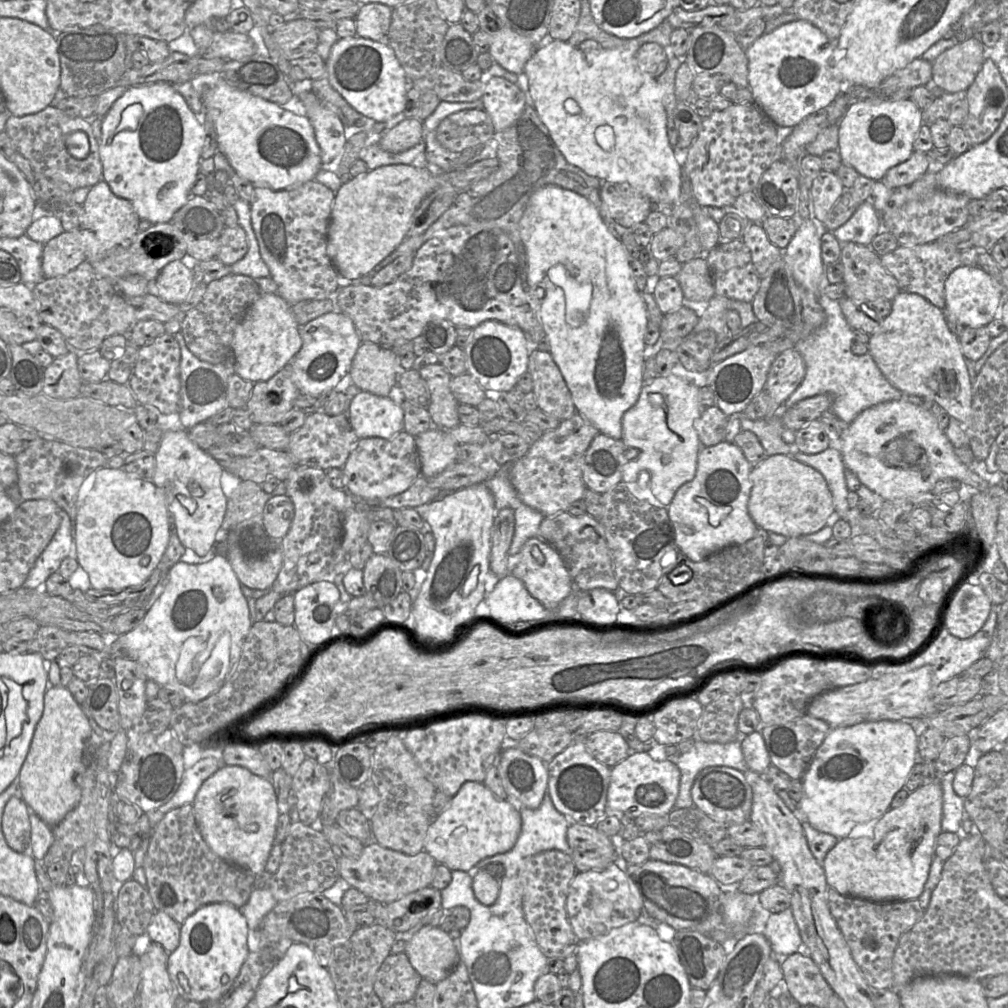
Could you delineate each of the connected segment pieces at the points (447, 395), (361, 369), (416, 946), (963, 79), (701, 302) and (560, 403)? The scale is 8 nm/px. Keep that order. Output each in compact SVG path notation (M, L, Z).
M440 363L419 368L421 377L430 390L430 402L427 406L433 426L452 429L460 424L458 416L459 403L450 389L452 376Z
M363 341L353 358L349 377L360 390L393 397L397 384L397 355L391 348Z
M422 926L404 952L421 978L433 984L445 979L458 962L455 942L437 926Z
M977 37L959 41L932 62L932 83L949 93L967 91L985 58L985 47Z
M697 257L684 264L676 276L684 295L682 306L693 309L699 317L715 295L706 257Z
M532 348L527 371L532 377L538 409L560 422L574 415L571 393L550 352Z

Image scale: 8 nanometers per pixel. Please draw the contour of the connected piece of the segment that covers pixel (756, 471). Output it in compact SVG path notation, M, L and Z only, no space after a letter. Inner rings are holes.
M788 454L766 457L750 473L748 513L758 528L791 537L821 530L834 511L832 494L824 477L814 468Z

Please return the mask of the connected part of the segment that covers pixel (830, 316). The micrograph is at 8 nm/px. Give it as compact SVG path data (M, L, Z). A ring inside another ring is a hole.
M820 295L818 300L825 313L825 322L808 337L794 345L803 357L806 374L795 391L783 405L778 407L774 415L780 416L799 401L817 394L831 396L831 410L841 420L844 428L852 423L863 410L883 402L904 399L926 410L931 409L933 401L930 399L907 395L892 386L869 353L854 354L851 351L854 330L847 323L839 301L825 295Z

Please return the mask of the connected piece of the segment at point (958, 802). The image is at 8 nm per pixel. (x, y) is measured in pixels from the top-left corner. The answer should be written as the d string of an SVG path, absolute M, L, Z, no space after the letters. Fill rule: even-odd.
M954 772L943 774L940 785L943 792L942 831L961 833L962 821L965 811L964 798L953 789Z

